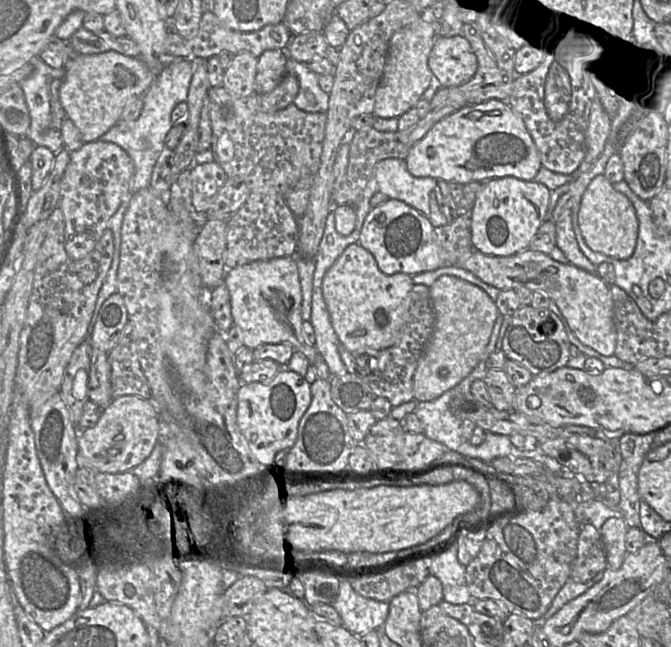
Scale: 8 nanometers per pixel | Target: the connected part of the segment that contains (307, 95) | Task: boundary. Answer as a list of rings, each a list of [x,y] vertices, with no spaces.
[[[288,58],[287,72],[294,74],[300,82],[300,90],[295,105],[306,112],[326,113],[329,107],[329,94],[319,85],[318,76],[308,64]]]

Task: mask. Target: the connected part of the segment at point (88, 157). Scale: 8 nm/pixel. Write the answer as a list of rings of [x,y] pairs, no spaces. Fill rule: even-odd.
[[[99,139],[70,152],[61,181],[58,207],[65,222],[64,247],[71,259],[82,260],[94,249],[108,228],[110,218],[118,210],[122,197],[132,193],[130,182],[133,174],[132,159],[117,144]]]

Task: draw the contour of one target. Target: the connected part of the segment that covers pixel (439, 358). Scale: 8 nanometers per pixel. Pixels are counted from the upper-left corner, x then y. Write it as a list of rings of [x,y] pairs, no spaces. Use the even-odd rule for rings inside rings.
[[[452,275],[440,276],[429,290],[435,323],[413,376],[413,393],[417,402],[439,398],[471,373],[490,340],[500,313],[495,301],[483,289]]]

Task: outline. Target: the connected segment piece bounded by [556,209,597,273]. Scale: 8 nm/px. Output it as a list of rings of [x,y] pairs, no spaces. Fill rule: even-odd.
[[[564,209],[556,221],[556,243],[564,252],[569,263],[586,271],[595,273],[597,265],[593,264],[580,249],[572,225],[572,211]]]

